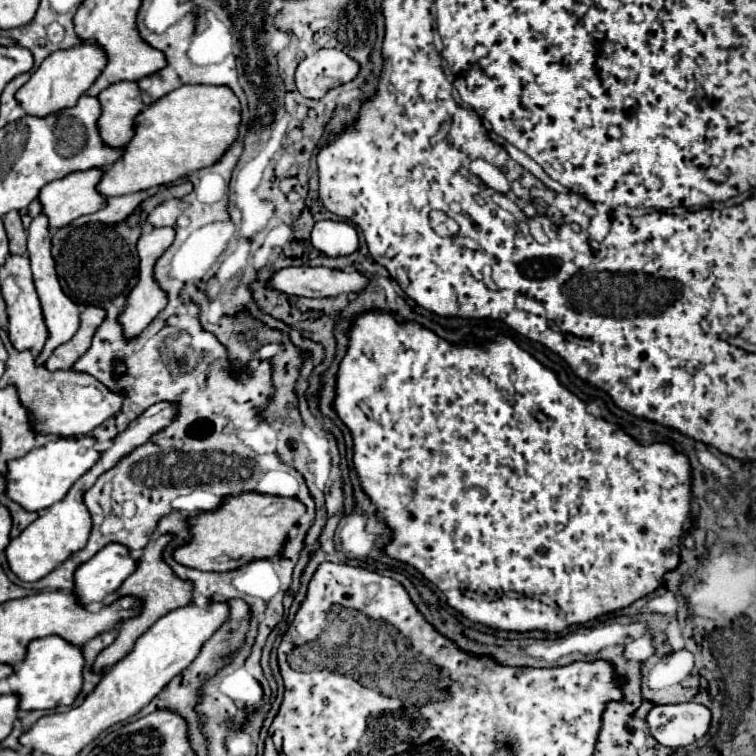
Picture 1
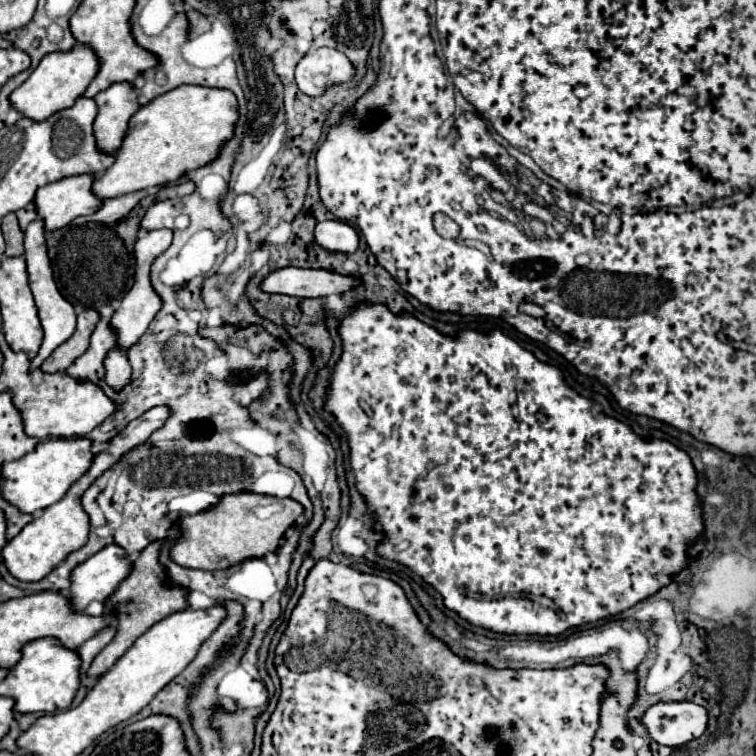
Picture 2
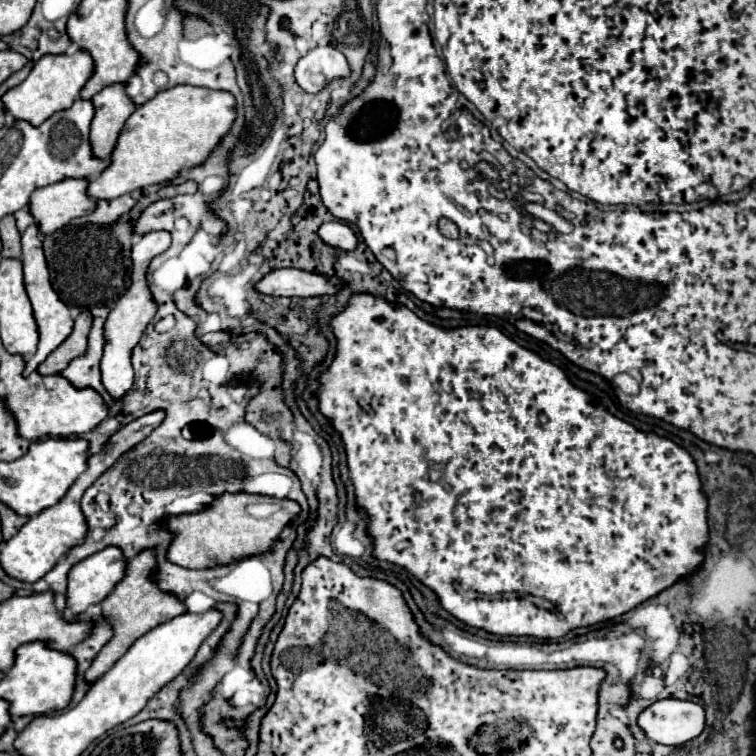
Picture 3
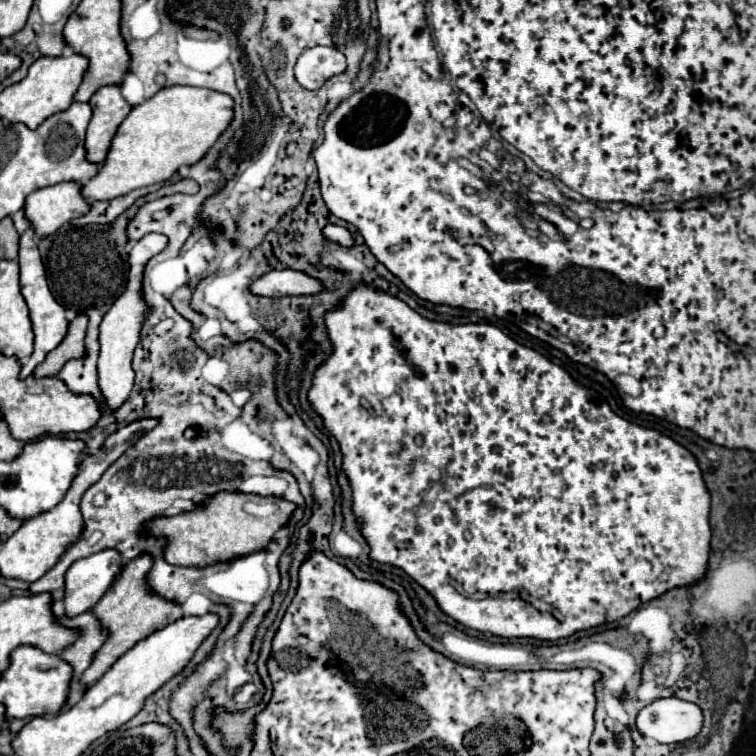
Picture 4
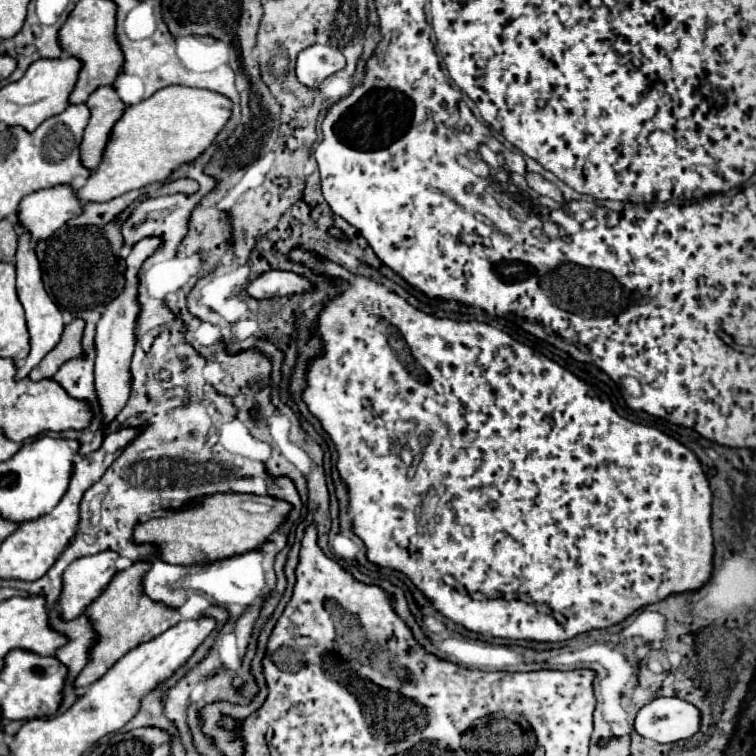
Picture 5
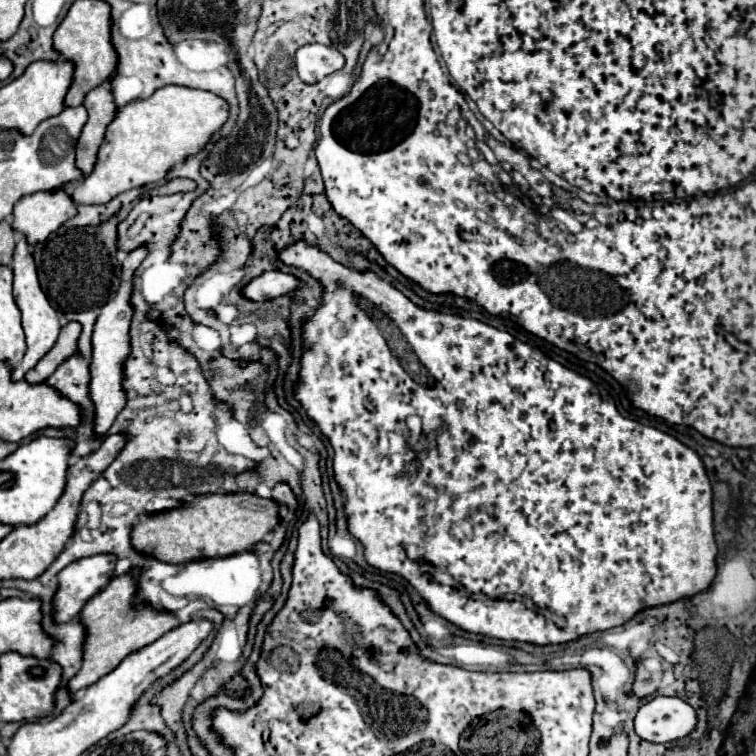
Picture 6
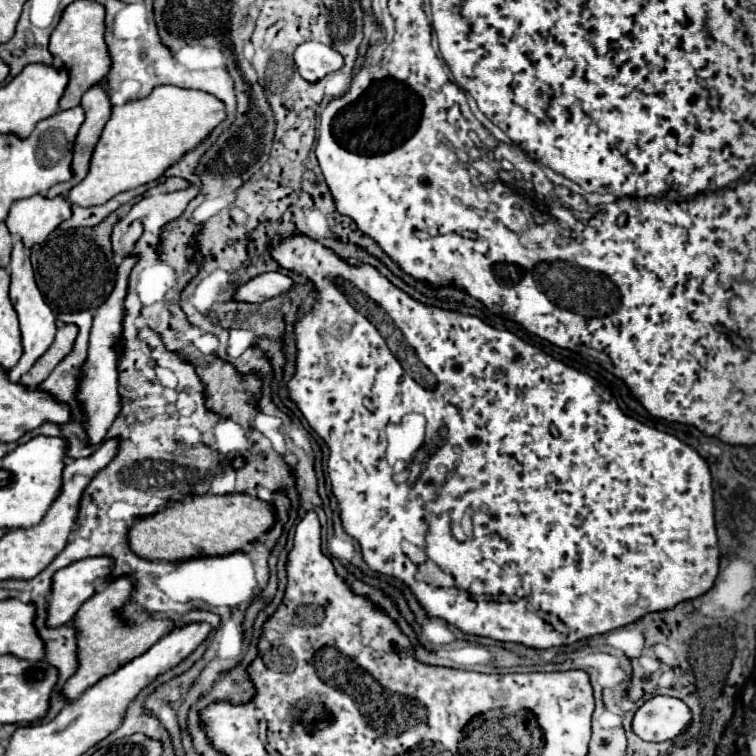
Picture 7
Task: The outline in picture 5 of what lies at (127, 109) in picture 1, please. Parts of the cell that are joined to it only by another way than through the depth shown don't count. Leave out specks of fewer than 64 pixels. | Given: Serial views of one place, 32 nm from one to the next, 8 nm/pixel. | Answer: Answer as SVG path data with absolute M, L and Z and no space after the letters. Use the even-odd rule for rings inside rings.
M100 86L88 96L86 106L90 110L90 120L80 142L80 162L84 168L94 170L96 164L100 164L100 152L108 142L108 128L120 118L126 104L120 102L112 86Z

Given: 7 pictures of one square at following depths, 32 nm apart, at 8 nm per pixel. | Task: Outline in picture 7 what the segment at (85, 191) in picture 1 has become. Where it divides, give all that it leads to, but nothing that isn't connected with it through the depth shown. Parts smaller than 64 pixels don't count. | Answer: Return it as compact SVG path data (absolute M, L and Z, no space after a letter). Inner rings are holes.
M36 194L12 204L6 216L6 228L12 236L20 236L24 248L30 250L34 244L42 244L60 222L68 220L68 216L72 216L72 210L66 196L46 200Z

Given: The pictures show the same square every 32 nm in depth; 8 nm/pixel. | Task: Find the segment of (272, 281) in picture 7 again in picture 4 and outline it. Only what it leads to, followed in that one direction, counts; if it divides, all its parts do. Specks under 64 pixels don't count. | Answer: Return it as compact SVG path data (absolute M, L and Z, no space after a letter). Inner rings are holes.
M270 270L250 284L250 292L256 296L296 296L296 294L316 294L322 284L304 272L296 270Z

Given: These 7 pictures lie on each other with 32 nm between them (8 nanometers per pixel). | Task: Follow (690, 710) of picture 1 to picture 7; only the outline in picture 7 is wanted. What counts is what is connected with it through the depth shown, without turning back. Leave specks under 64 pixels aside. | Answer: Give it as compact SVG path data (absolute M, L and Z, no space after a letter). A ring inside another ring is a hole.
M652 696L632 718L632 730L642 740L664 742L678 736L692 722L690 708L672 696Z

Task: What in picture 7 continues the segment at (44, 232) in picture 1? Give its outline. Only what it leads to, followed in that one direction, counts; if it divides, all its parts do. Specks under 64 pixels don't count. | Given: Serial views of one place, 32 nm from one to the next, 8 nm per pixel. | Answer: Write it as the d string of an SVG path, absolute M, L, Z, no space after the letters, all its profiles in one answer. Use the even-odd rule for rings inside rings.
M16 236L12 238L12 260L8 266L8 274L10 274L10 302L18 314L20 336L22 336L22 356L18 364L8 372L8 380L18 382L20 376L28 372L28 368L32 368L32 364L48 350L48 344L52 344L52 336L56 336L56 316L40 296L40 290L36 288L36 282L32 276L30 260L24 254L24 246L20 244L20 240L16 240Z

